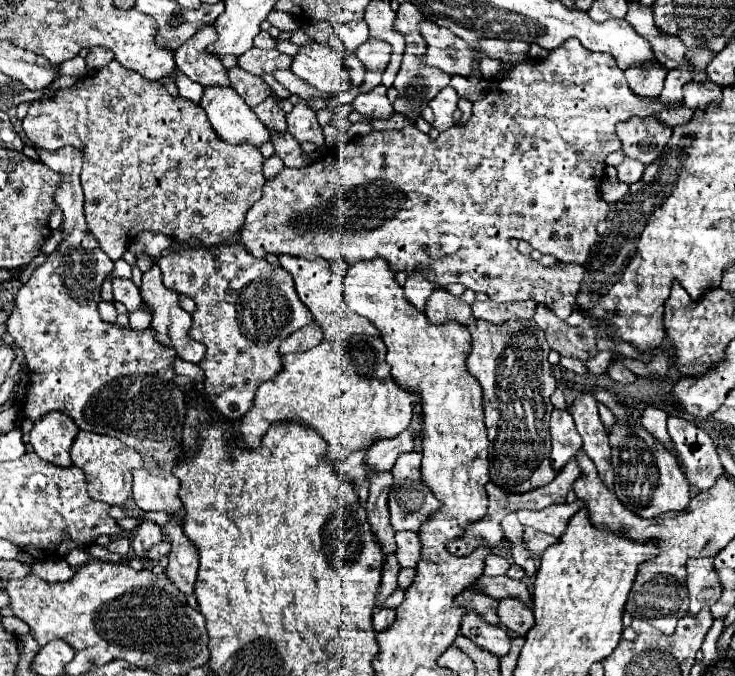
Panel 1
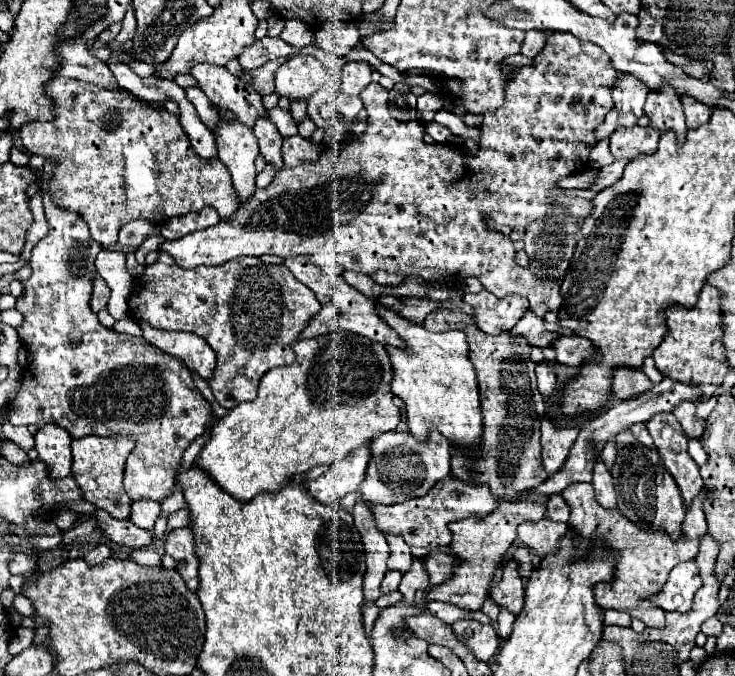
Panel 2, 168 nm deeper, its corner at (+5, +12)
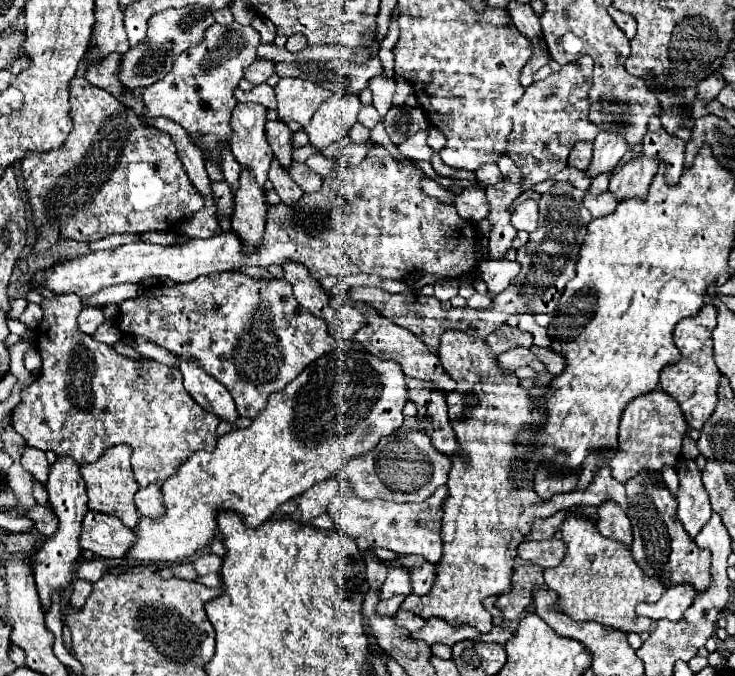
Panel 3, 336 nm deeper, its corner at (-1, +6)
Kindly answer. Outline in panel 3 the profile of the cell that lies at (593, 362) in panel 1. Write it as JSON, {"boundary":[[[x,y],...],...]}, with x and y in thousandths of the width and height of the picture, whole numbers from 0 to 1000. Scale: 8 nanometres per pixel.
{"boundary":[[[732,512],[729,530],[743,541],[743,547],[748,553],[762,553],[767,547],[767,530],[762,524],[756,524],[754,518],[748,518],[748,515],[735,515]]]}

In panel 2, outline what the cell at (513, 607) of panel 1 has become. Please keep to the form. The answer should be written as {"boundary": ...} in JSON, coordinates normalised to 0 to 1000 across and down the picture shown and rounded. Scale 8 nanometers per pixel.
{"boundary":[[[688,831],[686,837],[686,855],[680,858],[680,864],[675,864],[669,873],[667,873],[667,882],[669,888],[694,902],[699,911],[705,905],[710,905],[713,899],[713,861],[707,855],[707,849],[702,846],[702,831]]]}

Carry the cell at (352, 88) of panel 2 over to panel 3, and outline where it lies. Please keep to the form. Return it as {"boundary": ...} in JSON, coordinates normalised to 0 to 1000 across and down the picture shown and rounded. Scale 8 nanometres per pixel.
{"boundary":[[[449,142],[435,154],[422,183],[414,186],[414,195],[422,204],[422,213],[430,225],[449,216],[452,210],[468,204],[479,183],[484,183],[484,172],[490,163],[490,148],[484,142]]]}

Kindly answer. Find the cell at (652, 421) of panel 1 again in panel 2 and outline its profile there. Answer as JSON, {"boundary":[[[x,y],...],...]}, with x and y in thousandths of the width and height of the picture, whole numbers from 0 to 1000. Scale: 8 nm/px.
{"boundary":[[[895,612],[890,615],[890,621],[879,624],[879,633],[884,639],[884,645],[890,648],[893,666],[901,675],[903,689],[909,692],[909,698],[917,704],[931,746],[939,746],[941,737],[955,725],[958,710],[950,698],[950,689],[944,686],[944,680],[939,680],[933,660],[936,660],[936,648],[925,630],[925,624],[917,618],[917,612]]]}

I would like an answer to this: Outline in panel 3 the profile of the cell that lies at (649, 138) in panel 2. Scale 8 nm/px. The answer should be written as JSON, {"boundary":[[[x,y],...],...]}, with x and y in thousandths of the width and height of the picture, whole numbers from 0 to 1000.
{"boundary":[[[873,231],[865,240],[863,237],[852,240],[849,249],[830,263],[827,281],[835,287],[841,299],[846,299],[849,293],[865,293],[865,290],[876,293],[893,254],[895,254],[893,237]]]}

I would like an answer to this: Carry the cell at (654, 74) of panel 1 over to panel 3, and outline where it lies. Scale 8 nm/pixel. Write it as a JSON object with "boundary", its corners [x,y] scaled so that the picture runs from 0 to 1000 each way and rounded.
{"boundary":[[[816,192],[808,207],[808,231],[803,246],[795,251],[800,263],[811,263],[814,257],[833,254],[833,249],[852,228],[852,210],[844,195]]]}

